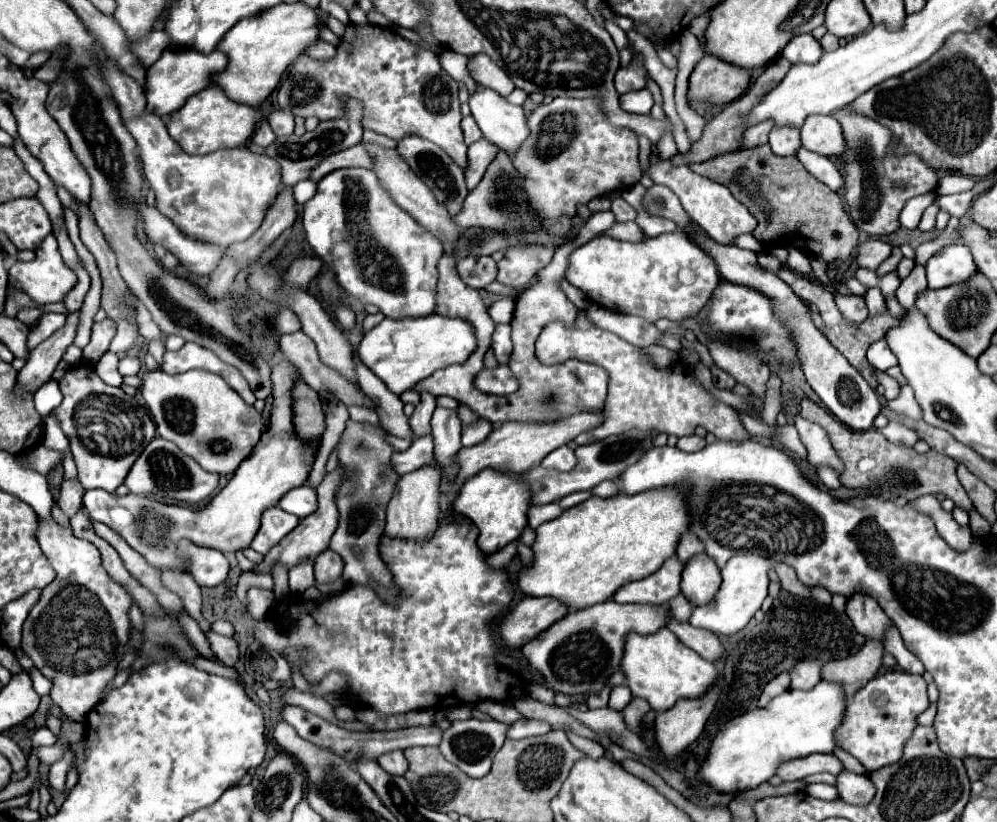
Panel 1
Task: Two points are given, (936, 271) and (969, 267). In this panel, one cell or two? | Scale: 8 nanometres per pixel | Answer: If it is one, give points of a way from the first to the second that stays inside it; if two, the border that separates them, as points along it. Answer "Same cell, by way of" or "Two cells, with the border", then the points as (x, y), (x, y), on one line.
Same cell, by way of (944, 267)

